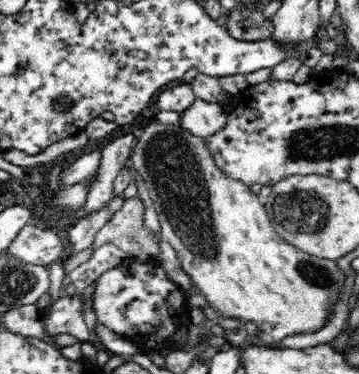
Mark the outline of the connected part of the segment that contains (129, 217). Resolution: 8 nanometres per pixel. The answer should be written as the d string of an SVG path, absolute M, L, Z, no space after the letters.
M139 196L124 200L122 206L94 235L92 248L96 251L106 243L113 243L123 250L126 257L156 262L160 253L158 243L144 227L144 204Z

